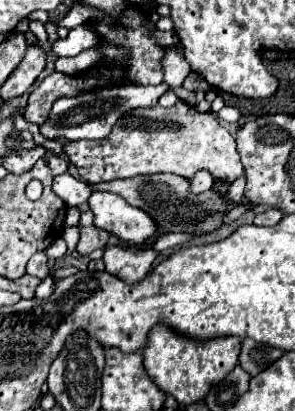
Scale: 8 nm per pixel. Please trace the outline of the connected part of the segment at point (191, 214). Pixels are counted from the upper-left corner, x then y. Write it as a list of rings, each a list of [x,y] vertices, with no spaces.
[[[165,173],[165,175],[139,175],[139,177],[131,177],[131,179],[117,179],[117,181],[109,181],[109,183],[101,183],[99,187],[97,185],[91,185],[93,191],[111,191],[111,193],[117,193],[121,195],[129,205],[133,207],[139,207],[143,211],[147,211],[159,225],[159,229],[163,231],[181,231],[181,233],[195,233],[195,235],[207,235],[215,229],[221,227],[221,221],[225,217],[225,213],[229,209],[233,209],[233,205],[225,205],[223,203],[223,197],[217,195],[215,191],[207,191],[207,193],[201,193],[197,197],[189,195],[187,193],[187,187],[189,187],[189,181],[183,181],[183,177],[177,177],[177,175],[171,175],[171,173]]]

